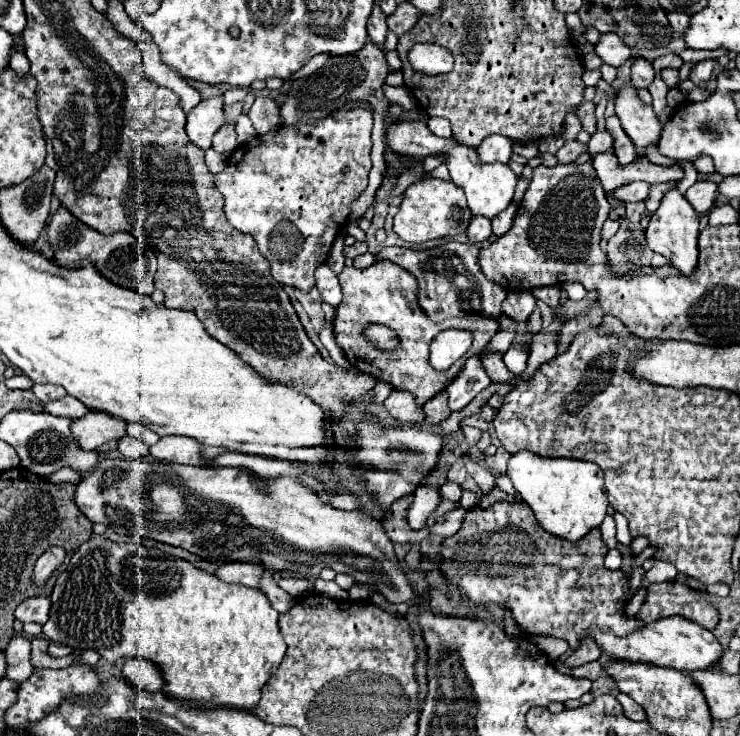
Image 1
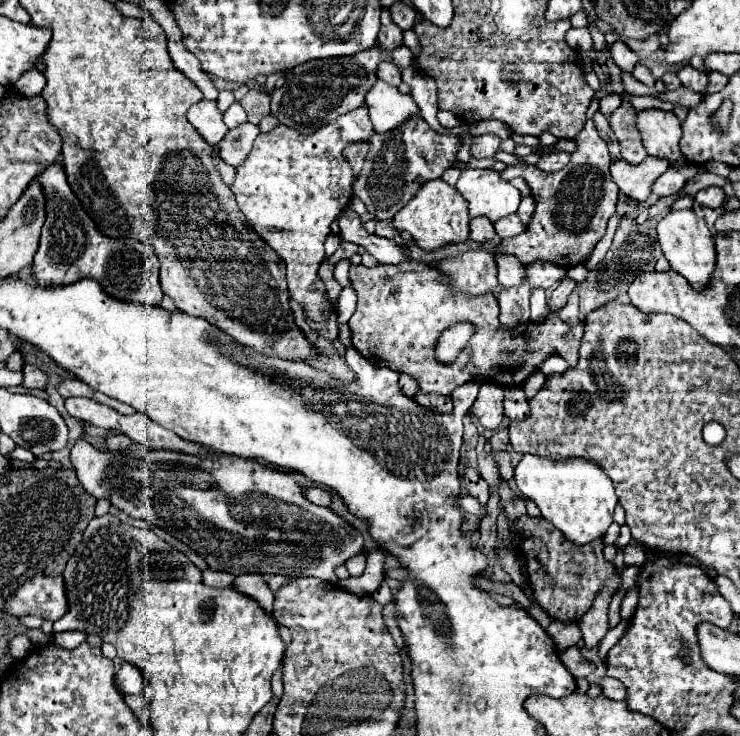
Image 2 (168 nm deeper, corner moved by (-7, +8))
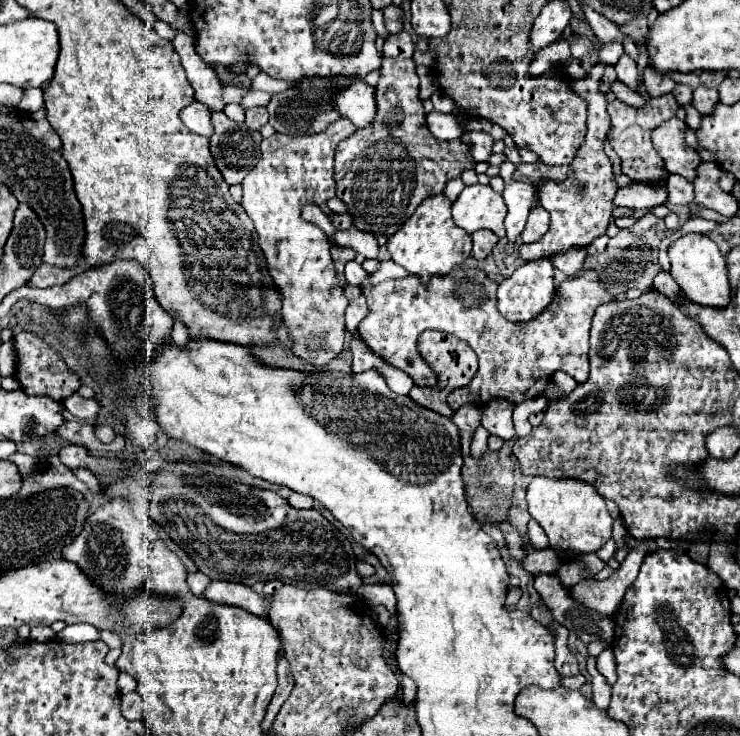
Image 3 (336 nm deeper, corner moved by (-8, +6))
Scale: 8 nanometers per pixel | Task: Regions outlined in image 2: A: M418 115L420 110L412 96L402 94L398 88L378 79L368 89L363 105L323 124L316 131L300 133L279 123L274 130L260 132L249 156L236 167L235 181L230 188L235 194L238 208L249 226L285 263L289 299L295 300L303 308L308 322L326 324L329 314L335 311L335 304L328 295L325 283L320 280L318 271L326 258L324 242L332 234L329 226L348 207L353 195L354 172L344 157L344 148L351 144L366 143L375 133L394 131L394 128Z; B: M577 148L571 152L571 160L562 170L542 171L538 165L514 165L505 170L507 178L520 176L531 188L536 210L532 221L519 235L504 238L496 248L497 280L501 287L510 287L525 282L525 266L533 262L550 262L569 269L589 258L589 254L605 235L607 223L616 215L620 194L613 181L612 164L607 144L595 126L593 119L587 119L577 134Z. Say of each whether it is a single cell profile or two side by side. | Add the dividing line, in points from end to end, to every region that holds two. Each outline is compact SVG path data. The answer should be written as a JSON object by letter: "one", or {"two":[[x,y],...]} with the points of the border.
{"A":{"two":[[364,104],[369,121],[376,132]]},"B":{"two":[[494,255],[510,254],[524,267]]}}

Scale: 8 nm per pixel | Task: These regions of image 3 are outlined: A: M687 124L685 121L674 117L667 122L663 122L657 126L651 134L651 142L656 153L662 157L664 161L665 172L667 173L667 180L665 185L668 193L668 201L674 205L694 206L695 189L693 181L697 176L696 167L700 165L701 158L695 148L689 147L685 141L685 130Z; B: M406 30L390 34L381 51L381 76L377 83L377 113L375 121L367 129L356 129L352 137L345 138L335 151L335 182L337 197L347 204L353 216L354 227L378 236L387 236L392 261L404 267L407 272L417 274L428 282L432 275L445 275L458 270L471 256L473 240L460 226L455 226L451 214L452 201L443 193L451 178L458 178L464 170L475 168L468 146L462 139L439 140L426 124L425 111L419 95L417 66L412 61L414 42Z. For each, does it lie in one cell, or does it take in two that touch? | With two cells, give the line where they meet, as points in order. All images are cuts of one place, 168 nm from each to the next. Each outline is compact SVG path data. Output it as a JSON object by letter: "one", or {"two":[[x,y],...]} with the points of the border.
{"A":{"two":[[667,175],[677,173],[692,181]]},"B":{"two":[[442,193],[433,193],[426,197],[411,215],[388,237]]}}

